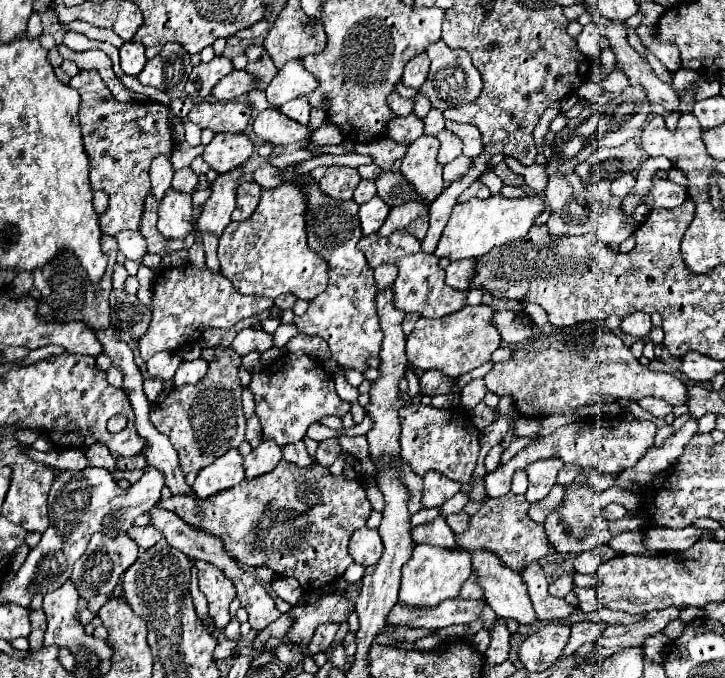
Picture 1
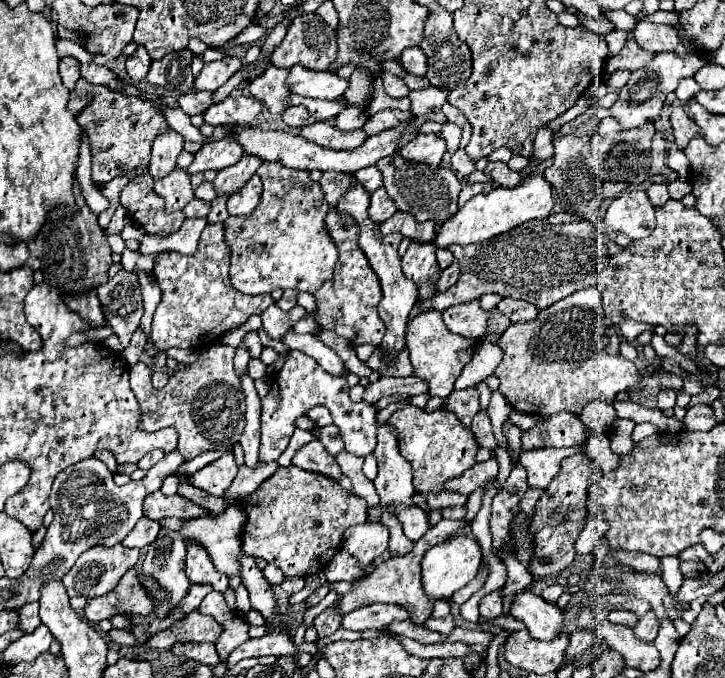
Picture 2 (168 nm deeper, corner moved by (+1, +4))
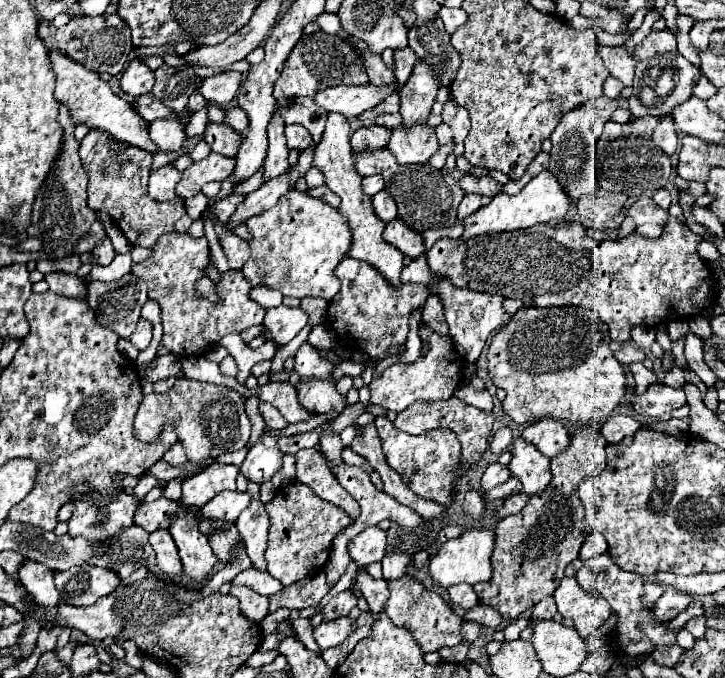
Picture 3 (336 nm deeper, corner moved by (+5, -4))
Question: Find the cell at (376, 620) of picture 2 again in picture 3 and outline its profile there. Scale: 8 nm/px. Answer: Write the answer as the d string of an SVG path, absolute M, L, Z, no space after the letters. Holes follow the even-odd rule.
M345 616L345 618L337 618L337 620L331 620L331 622L319 624L315 628L313 636L315 636L319 648L325 650L325 648L343 644L349 638L349 634L353 632L353 628L355 628L355 620Z

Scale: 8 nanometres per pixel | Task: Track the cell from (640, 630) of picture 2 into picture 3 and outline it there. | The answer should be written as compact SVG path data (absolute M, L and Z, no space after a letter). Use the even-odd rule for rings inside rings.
M671 586L665 588L665 594L655 602L653 610L655 612L655 620L663 620L663 622L669 622L673 620L679 612L683 612L689 604L693 602L693 598L689 594L683 594Z

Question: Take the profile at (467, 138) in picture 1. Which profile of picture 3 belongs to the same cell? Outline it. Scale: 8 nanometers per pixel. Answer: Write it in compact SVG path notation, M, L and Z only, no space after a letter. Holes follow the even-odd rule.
M449 100L443 106L443 122L453 130L457 144L465 140L465 136L469 132L469 112L465 108L459 108L459 104L455 104L455 100Z

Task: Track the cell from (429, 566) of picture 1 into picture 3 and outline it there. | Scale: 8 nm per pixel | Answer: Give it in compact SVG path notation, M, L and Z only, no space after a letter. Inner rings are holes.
M469 528L467 532L463 532L459 538L447 540L437 554L433 554L429 558L429 574L431 580L441 586L441 588L449 588L453 584L477 584L483 580L491 578L491 552L495 546L495 534L485 530L485 528Z

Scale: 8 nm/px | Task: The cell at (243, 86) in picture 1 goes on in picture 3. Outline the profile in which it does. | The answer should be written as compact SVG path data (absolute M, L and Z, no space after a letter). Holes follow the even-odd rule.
M143 94L139 96L135 102L133 102L135 110L139 112L139 116L147 122L153 122L153 120L167 120L167 118L177 118L183 126L189 122L189 112L183 112L183 114L177 114L177 112L171 112L171 108L167 108L161 100L157 100L153 94Z

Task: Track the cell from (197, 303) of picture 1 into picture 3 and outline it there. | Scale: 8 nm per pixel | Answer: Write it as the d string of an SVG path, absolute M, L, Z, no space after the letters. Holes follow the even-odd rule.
M163 234L157 244L153 246L153 252L147 260L133 264L131 272L139 278L143 278L149 286L149 298L157 300L161 306L161 318L163 318L163 340L161 344L175 356L193 356L193 354L203 354L209 346L215 346L221 342L221 338L225 338L227 334L233 332L243 332L255 324L261 324L265 318L265 308L259 306L257 302L253 302L249 298L249 290L251 286L245 282L243 274L237 270L229 270L229 272L221 272L219 282L215 282L215 294L219 296L219 304L209 302L199 290L197 290L197 282L201 278L209 278L207 276L207 264L209 264L209 242L205 236L201 238L193 238L189 234Z

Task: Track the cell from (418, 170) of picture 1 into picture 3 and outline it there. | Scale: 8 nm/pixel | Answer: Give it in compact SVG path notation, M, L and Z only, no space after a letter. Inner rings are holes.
M415 126L411 132L395 128L387 148L399 164L425 164L439 150L439 142L431 126Z

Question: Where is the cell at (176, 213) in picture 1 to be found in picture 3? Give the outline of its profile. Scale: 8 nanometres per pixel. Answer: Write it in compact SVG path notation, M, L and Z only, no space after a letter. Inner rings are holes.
M163 166L159 170L155 170L149 176L149 196L157 202L165 202L165 200L175 200L175 186L177 180L181 178L181 172L175 170L173 166Z

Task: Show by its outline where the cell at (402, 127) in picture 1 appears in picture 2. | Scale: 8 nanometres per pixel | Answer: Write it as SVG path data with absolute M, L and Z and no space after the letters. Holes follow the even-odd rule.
M383 110L379 114L373 114L367 124L363 126L363 130L369 134L369 136L375 136L387 128L393 128L395 124L403 122L403 120L409 120L411 118L411 112L401 112L401 110Z

